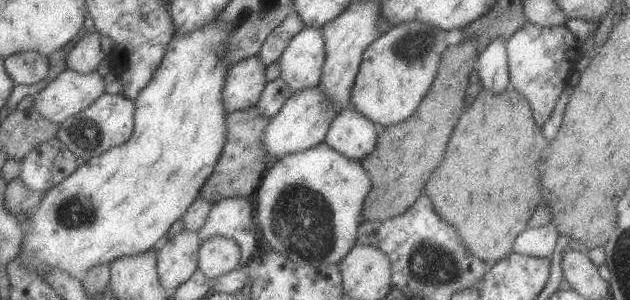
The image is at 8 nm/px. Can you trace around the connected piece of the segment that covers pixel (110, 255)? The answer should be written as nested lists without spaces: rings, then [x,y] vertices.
[[[221,21],[211,24],[208,28],[199,30],[188,36],[176,36],[171,47],[168,49],[167,59],[157,72],[153,83],[136,100],[137,103],[137,127],[135,135],[131,141],[124,146],[108,151],[108,154],[96,157],[86,163],[75,175],[66,179],[60,186],[48,192],[46,199],[30,217],[27,217],[27,227],[25,229],[25,241],[23,242],[22,259],[29,271],[44,280],[55,270],[61,270],[72,275],[74,278],[84,280],[96,267],[114,264],[122,258],[140,256],[148,254],[154,249],[161,247],[162,241],[172,229],[172,225],[188,214],[192,205],[202,198],[203,190],[208,181],[215,174],[223,155],[223,150],[227,147],[229,128],[227,125],[228,109],[224,102],[224,89],[227,87],[230,66],[221,55],[221,51],[227,46],[227,30],[221,25]]]

